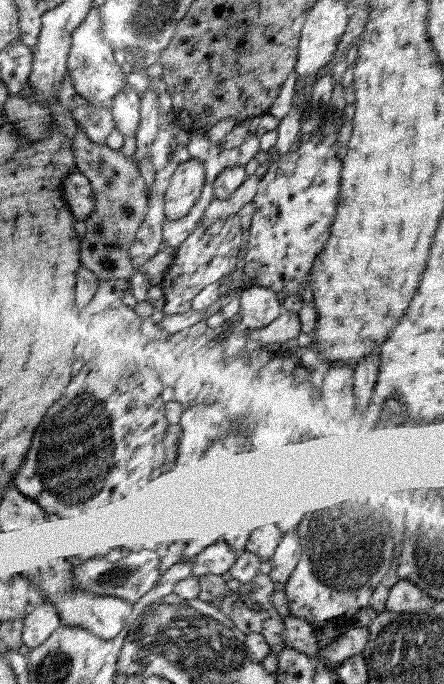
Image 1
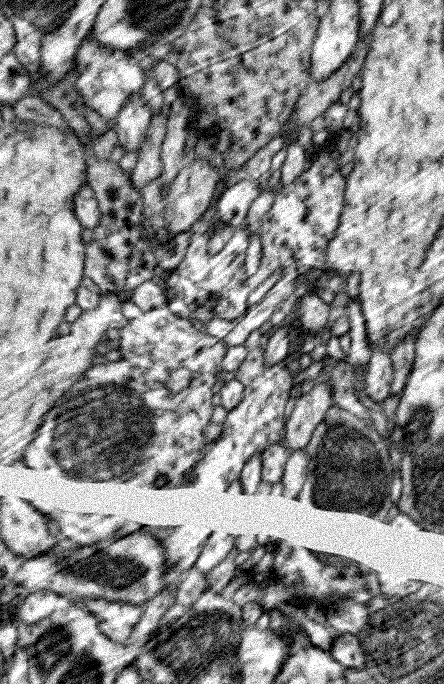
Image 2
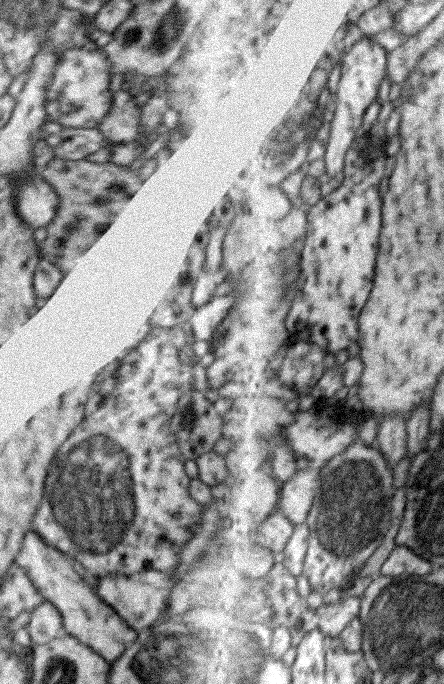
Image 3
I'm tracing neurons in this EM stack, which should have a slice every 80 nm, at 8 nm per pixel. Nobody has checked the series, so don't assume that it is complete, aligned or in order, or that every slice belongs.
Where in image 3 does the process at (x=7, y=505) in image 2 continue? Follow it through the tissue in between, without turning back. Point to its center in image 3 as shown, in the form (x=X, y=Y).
(x=85, y=616)

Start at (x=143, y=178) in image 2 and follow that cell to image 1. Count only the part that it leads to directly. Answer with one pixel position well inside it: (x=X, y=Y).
(x=151, y=118)

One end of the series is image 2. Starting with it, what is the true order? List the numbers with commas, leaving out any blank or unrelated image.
2, 1, 3

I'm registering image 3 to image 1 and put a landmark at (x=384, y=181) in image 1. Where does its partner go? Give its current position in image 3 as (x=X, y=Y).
(x=418, y=219)

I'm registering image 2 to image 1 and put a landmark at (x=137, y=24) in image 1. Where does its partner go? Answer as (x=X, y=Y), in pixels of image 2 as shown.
(x=148, y=14)

